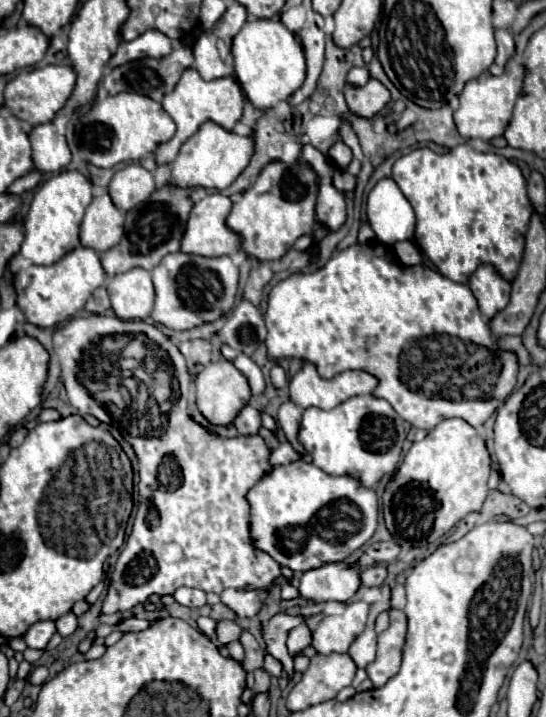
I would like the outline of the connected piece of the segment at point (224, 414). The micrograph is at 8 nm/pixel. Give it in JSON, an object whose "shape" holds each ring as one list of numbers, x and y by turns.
{"shape":[[227,359,209,363,195,379,195,405,199,413,209,421,209,425,233,425,233,419,237,417,237,411,247,405,251,397,251,389,247,379,235,369,235,365]]}

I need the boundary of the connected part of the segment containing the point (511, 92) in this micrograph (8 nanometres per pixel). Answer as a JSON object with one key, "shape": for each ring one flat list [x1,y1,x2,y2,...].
{"shape":[[509,59,503,75,499,77,489,75,487,79,481,77,481,79,469,81,463,93,459,95,459,109,453,115,459,133,465,135,465,139,483,139,483,141,501,137,505,133,505,127,509,127,515,99,523,89,523,75,525,75,525,69,517,65,513,59]]}

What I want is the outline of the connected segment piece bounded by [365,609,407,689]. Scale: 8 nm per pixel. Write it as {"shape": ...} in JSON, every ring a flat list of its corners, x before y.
{"shape":[[389,609,389,627,377,635,377,657,365,671,373,687,383,687,401,667,401,647,407,635,407,617,403,611]]}

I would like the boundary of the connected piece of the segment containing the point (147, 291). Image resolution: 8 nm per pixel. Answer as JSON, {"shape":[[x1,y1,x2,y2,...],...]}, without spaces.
{"shape":[[135,267,115,275,107,283,107,291,111,297,111,307,119,319,141,321,151,315,155,291,149,271]]}

